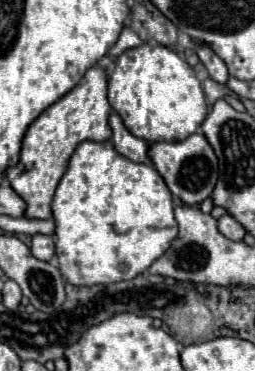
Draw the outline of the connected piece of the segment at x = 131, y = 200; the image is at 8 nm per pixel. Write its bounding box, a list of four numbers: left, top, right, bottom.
[51,142,177,286]

